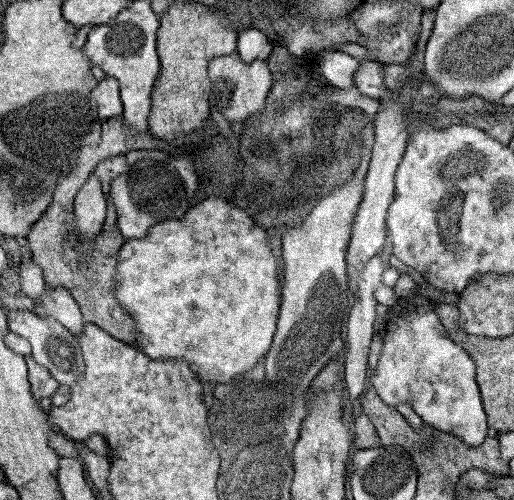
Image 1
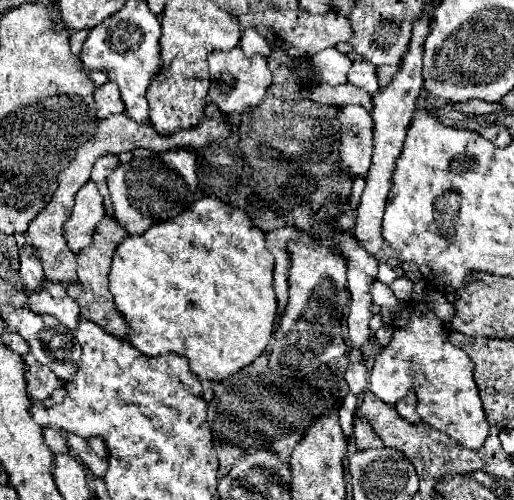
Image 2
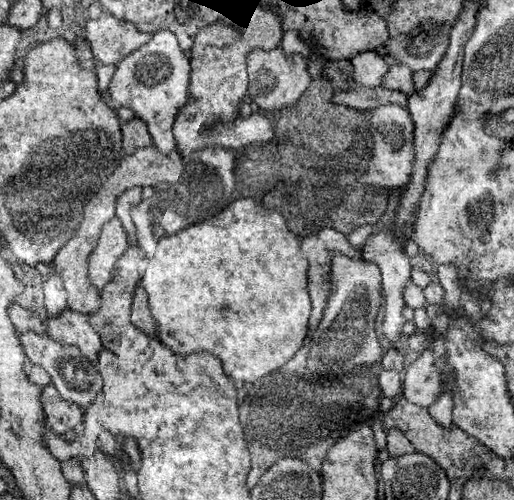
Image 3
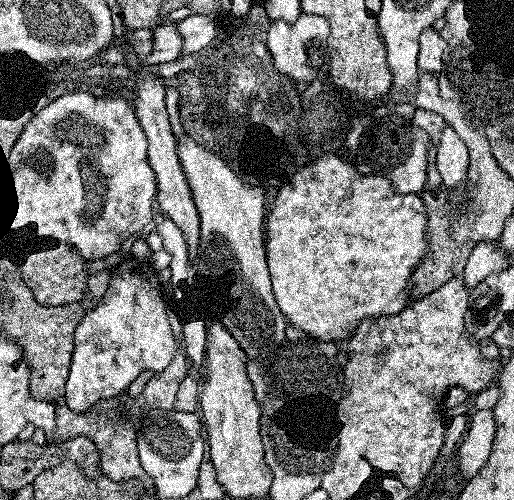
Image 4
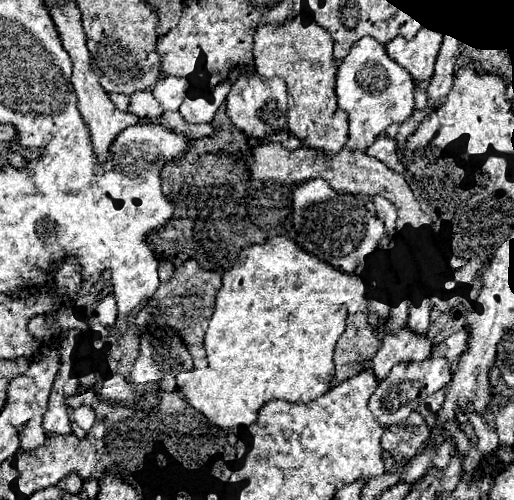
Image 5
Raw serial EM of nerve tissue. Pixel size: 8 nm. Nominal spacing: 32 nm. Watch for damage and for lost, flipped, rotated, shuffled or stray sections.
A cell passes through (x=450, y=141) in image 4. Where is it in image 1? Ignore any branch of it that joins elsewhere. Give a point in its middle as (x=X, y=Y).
(x=90, y=205)

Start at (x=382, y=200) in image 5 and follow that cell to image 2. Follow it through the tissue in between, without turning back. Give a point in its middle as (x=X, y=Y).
(x=104, y=168)

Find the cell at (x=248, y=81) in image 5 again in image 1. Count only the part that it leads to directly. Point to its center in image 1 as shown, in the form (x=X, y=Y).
(x=238, y=89)

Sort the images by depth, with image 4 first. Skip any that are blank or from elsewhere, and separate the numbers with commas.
4, 1, 2, 3, 5

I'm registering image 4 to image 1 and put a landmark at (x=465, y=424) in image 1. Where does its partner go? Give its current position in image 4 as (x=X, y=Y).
(x=86, y=391)

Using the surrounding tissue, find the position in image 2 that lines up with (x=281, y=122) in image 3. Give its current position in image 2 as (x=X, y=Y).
(x=243, y=120)

